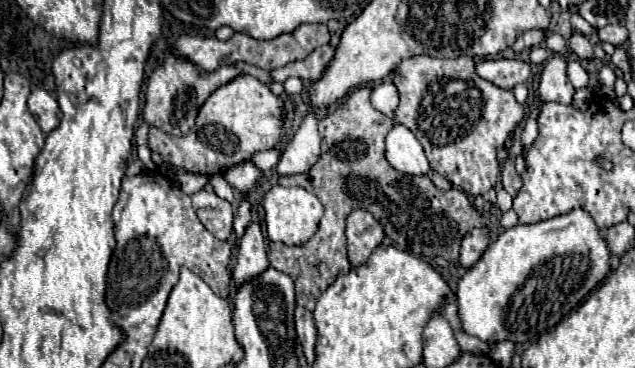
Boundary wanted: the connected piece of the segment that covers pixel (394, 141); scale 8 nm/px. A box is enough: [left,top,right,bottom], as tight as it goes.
[386,124,430,174]

